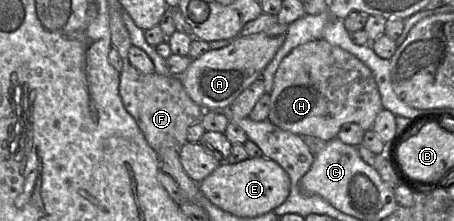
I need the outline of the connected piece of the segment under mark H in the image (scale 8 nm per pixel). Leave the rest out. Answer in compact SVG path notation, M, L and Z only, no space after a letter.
M319 39L297 46L281 61L274 76L267 120L282 130L300 136L315 136L328 142L336 138L346 123L357 123L365 131L372 129L377 114L383 109L378 86L369 67L339 46Z

